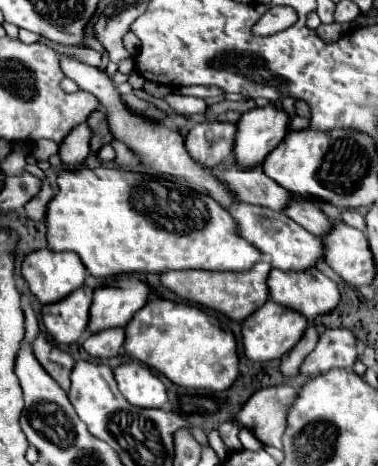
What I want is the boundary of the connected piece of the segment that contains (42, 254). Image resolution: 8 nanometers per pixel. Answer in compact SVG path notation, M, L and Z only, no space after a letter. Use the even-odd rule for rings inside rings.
M38 249L24 257L22 261L22 277L28 281L30 291L38 297L40 303L52 303L62 297L66 297L70 291L80 289L86 279L86 267L82 265L82 259L70 251L58 253L52 249Z

